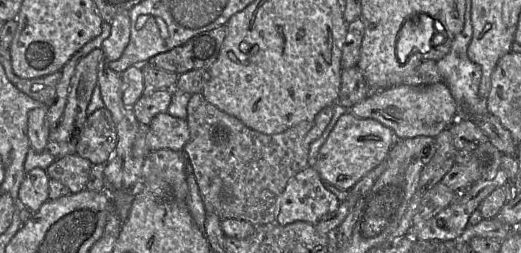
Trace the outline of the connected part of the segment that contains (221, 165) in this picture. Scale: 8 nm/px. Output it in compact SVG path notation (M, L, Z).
M202 93L191 95L187 104L187 124L189 141L183 148L188 161L188 169L194 175L207 214L215 214L221 220L245 220L253 225L275 223L280 197L291 178L309 166L310 145L318 139L332 119L334 107L323 108L312 121L303 121L284 132L268 135L243 124L209 103Z

